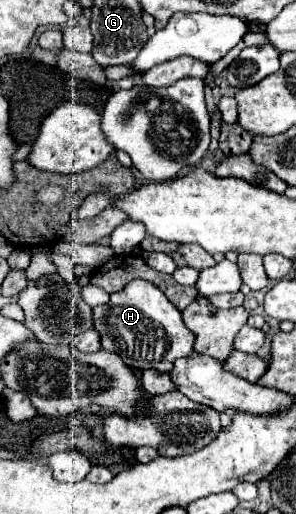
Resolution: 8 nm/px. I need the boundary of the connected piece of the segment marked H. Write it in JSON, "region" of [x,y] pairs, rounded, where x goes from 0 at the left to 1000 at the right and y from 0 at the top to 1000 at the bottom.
{"region":[[[463,543],[416,566],[382,570],[361,593],[314,601],[321,640],[341,652],[341,675],[409,691],[409,698],[463,722],[530,718],[571,726],[591,698],[639,695],[652,687],[659,652],[611,621],[611,605],[557,578],[517,551]]]}

